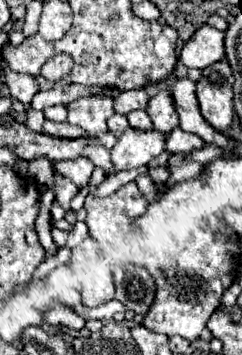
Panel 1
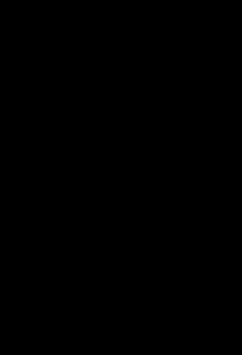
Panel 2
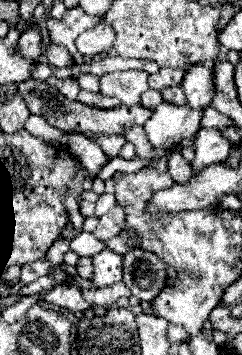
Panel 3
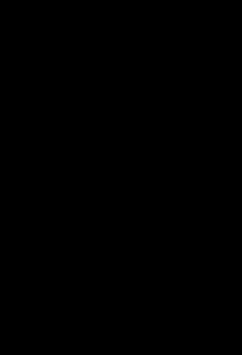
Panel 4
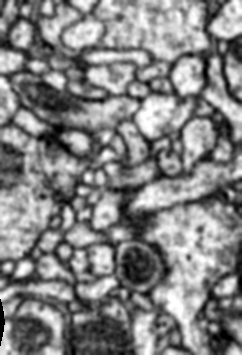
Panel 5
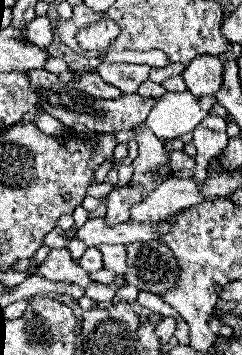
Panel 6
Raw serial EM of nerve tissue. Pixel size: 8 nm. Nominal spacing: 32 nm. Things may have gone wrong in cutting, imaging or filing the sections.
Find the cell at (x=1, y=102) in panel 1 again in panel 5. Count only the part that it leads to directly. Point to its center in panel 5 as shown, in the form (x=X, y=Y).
(x=38, y=66)

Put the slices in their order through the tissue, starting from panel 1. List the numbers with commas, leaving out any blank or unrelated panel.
1, 3, 5, 6

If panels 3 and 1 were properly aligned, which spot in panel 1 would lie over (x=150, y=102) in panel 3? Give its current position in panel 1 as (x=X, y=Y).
(x=117, y=126)

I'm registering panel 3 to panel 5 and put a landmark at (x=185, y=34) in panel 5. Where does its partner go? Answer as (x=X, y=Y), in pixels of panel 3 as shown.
(x=198, y=42)

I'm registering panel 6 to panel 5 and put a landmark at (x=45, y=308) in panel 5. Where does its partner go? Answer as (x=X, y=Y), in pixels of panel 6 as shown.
(x=53, y=307)

